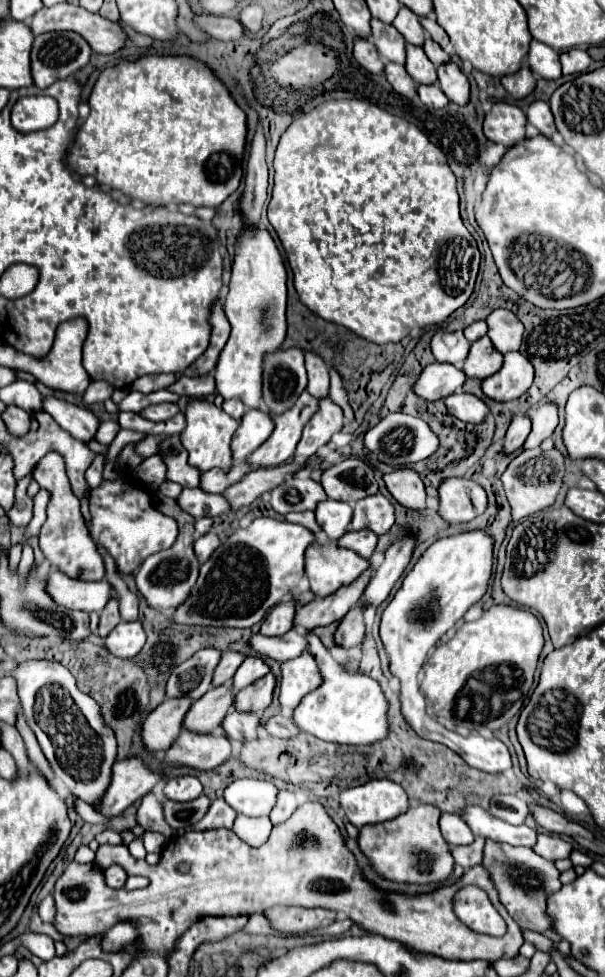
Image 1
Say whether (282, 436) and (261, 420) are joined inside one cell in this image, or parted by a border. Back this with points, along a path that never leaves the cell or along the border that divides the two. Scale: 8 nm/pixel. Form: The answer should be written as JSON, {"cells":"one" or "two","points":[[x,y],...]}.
{"cells":"two","points":[[246,462],[246,460],[249,458],[249,455],[252,455],[273,434],[273,431],[275,430],[275,424],[272,416]]}

